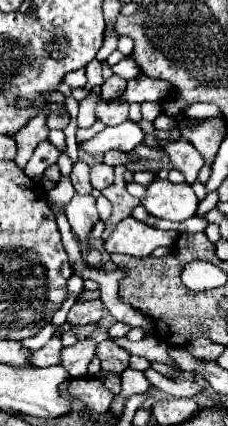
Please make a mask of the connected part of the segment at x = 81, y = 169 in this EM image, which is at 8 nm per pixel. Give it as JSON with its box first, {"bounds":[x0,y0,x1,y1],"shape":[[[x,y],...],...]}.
{"bounds":[71,161,91,193],"shape":[[[77,161],[73,165],[73,171],[71,171],[71,181],[73,181],[73,187],[77,193],[91,193],[91,183],[89,183],[89,165],[85,161]]]}

